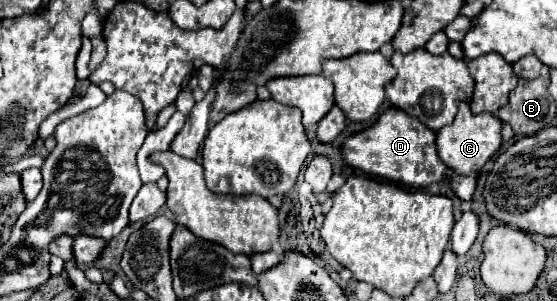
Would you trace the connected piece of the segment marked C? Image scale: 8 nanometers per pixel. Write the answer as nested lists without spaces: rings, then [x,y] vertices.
[[[458,104],[458,114],[454,118],[454,122],[450,126],[444,126],[440,132],[436,132],[436,148],[438,148],[438,156],[442,158],[442,162],[452,168],[454,172],[458,174],[476,174],[502,146],[502,136],[500,136],[500,130],[502,130],[502,122],[494,116],[494,114],[478,114],[474,116],[470,112],[470,106],[468,104]]]

